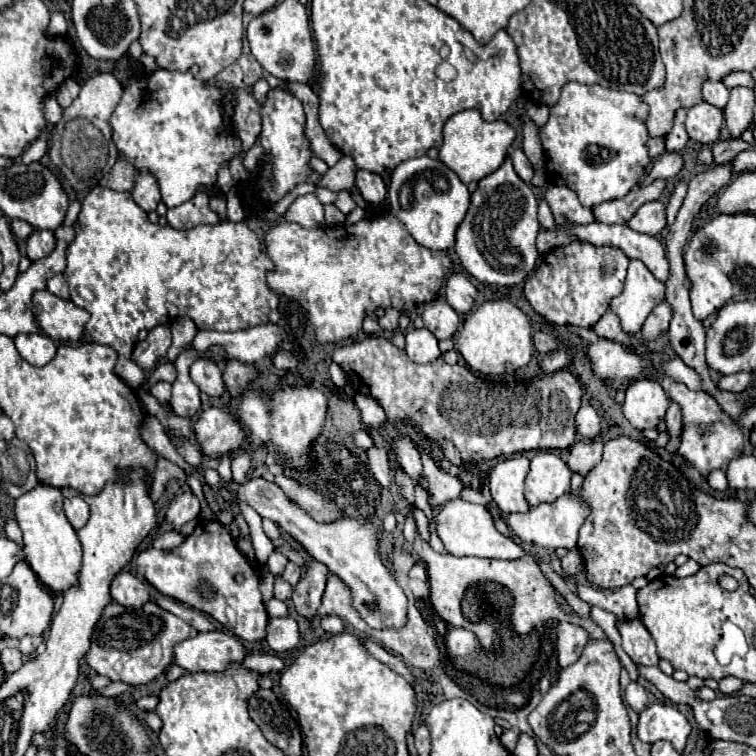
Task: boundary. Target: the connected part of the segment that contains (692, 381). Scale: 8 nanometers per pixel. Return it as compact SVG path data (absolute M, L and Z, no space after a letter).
M673 358L673 360L667 360L667 362L661 362L659 368L665 370L673 380L683 382L689 390L701 390L701 378L699 378L689 366L685 366L679 358Z

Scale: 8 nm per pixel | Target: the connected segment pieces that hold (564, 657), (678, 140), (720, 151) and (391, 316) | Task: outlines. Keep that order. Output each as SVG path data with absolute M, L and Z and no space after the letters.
M561 622L557 628L557 660L559 666L565 668L569 664L575 664L587 644L587 632L581 626Z
M679 110L679 112L677 112L677 122L675 122L675 126L673 126L673 130L667 134L667 138L665 138L667 152L679 152L679 150L687 144L689 136L687 136L687 132L683 132L683 122L685 122L685 110Z
M719 140L717 144L711 146L711 152L713 152L713 162L715 164L725 164L729 162L731 158L735 158L741 150L747 150L751 148L751 144L743 142L743 140Z
M387 310L385 316L379 320L379 324L381 324L381 328L383 328L387 334L395 332L395 330L399 328L399 312L397 312L397 310Z

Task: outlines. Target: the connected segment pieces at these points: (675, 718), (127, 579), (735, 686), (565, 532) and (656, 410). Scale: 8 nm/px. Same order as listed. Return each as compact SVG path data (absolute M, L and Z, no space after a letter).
M653 704L639 714L637 736L641 742L653 744L657 740L669 740L677 752L683 752L689 732L687 718L675 706Z
M119 572L111 584L111 598L113 598L113 602L117 602L121 606L141 608L145 602L149 602L151 596L149 596L145 584L137 576L133 576L129 572Z
M727 676L727 678L723 678L723 680L719 682L719 690L721 690L721 694L725 694L725 696L737 694L737 692L741 690L741 686L743 686L743 682L741 682L739 678L733 678L733 676Z
M569 490L565 496L561 496L553 504L539 504L523 514L509 514L507 522L521 542L533 542L535 546L549 548L549 550L555 550L555 548L573 550L577 546L577 532L581 524L587 520L587 516L589 516L589 506L585 504L583 496L573 494Z
M639 380L627 388L623 402L623 416L637 430L655 428L669 408L665 390L655 380Z

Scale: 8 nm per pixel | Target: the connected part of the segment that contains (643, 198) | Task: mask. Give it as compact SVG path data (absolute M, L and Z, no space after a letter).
M655 180L649 186L635 186L627 196L603 202L593 208L595 220L605 224L627 224L631 216L647 202L653 202L659 198L659 194L665 190L667 180Z

